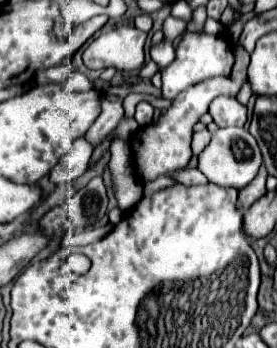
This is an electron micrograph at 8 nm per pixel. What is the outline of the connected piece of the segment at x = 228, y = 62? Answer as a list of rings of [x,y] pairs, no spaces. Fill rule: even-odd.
[[[183,32],[177,48],[175,60],[161,70],[163,74],[163,98],[173,100],[181,90],[213,78],[213,76],[229,76],[233,68],[233,46],[225,36],[211,36],[203,32]]]

